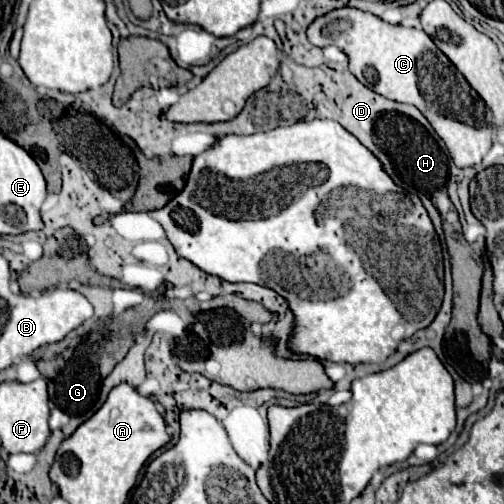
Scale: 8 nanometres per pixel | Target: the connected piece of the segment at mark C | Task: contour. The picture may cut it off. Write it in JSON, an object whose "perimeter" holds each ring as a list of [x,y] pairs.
{"perimeter":[[[344,6],[316,18],[306,34],[314,46],[338,46],[350,60],[350,72],[376,94],[416,106],[444,140],[458,168],[480,166],[492,146],[492,130],[486,126],[486,104],[424,30],[380,22],[370,12]]]}

